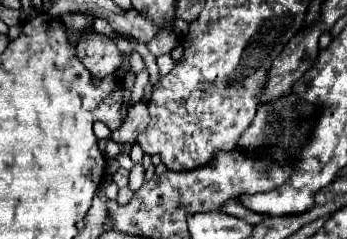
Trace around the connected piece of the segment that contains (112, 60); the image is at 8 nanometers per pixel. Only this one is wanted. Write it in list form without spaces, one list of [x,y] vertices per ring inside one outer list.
[[[85,32],[77,44],[77,58],[91,72],[93,78],[105,78],[113,74],[121,62],[123,54],[119,52],[113,38],[99,32]]]

